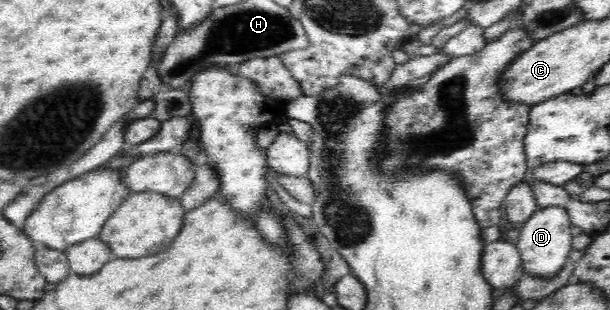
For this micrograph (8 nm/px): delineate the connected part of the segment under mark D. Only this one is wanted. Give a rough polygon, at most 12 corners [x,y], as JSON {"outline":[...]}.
{"outline":[[566,208],[523,222],[516,247],[525,275],[555,278],[571,252]]}

